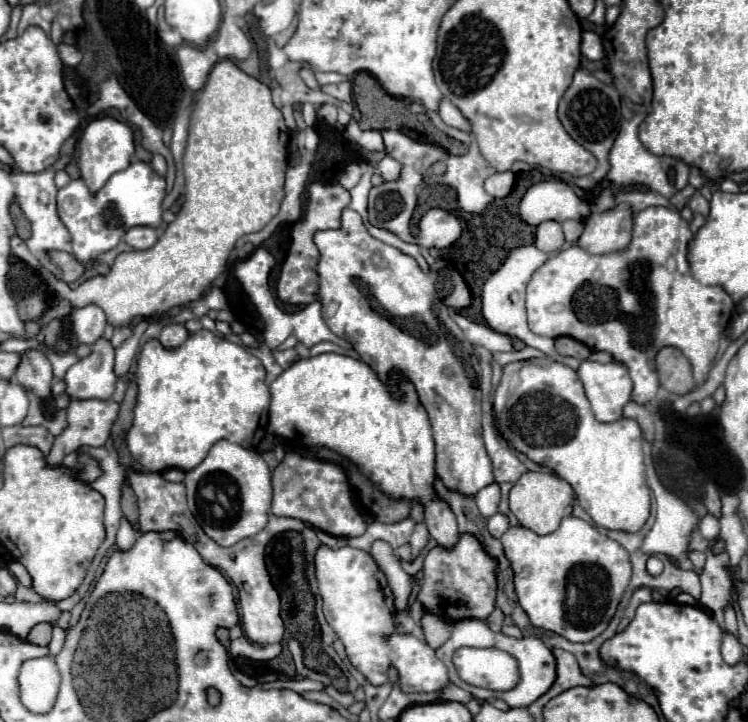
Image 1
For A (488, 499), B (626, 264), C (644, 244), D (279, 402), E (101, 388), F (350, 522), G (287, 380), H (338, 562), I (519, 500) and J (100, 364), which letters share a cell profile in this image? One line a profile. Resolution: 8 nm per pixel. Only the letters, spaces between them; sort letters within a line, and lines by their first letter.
A
B C
D G
E J
F
H
I

